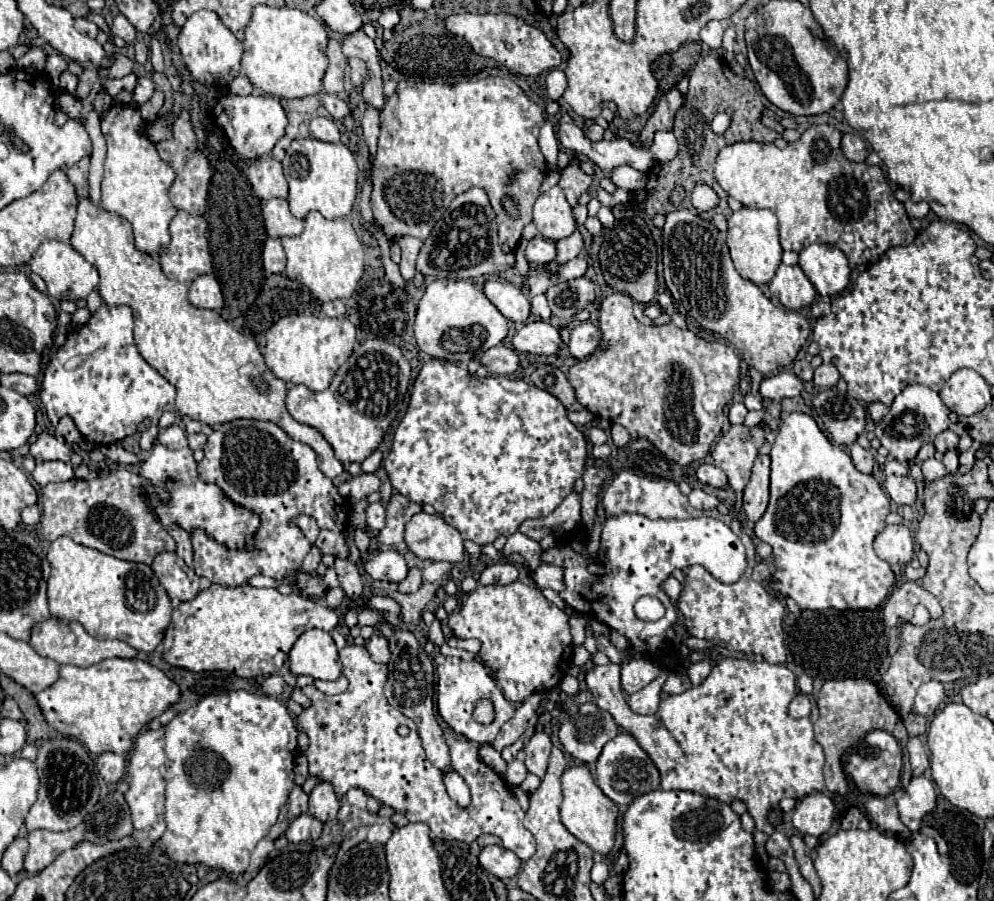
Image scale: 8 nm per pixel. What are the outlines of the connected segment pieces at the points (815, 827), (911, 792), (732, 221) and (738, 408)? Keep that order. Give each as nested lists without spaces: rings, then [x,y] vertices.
[[[816,791],[806,797],[802,797],[794,809],[792,825],[804,833],[820,837],[824,835],[834,819],[834,803],[828,795]]]
[[[924,775],[912,777],[902,797],[898,799],[900,821],[910,831],[918,831],[922,827],[922,817],[934,811],[934,807],[936,807],[936,791],[932,781],[926,779]]]
[[[748,207],[734,211],[728,217],[726,245],[730,249],[736,271],[744,279],[750,279],[756,285],[768,283],[774,277],[776,267],[782,261],[782,247],[778,243],[778,219],[776,219],[774,211],[770,211],[770,209],[748,209]]]
[[[732,403],[730,411],[728,411],[728,419],[732,425],[738,425],[738,423],[744,423],[746,413],[748,413],[748,409],[744,407],[744,403]]]

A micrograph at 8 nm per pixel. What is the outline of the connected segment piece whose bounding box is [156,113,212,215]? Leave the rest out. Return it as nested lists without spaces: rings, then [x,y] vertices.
[[[180,113],[180,117],[174,119],[172,129],[174,129],[174,139],[156,143],[156,149],[158,149],[160,157],[166,159],[176,171],[176,181],[170,187],[170,201],[174,203],[176,209],[184,209],[190,215],[202,215],[204,209],[206,209],[208,183],[210,183],[210,177],[212,177],[210,163],[208,163],[208,159],[204,157],[204,153],[196,145],[196,135],[192,131],[188,113]]]

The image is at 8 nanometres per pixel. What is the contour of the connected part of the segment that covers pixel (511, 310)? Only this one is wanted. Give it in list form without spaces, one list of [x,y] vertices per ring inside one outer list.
[[[490,279],[484,283],[484,295],[496,305],[496,309],[516,325],[524,325],[530,317],[530,299],[518,287],[508,281]]]

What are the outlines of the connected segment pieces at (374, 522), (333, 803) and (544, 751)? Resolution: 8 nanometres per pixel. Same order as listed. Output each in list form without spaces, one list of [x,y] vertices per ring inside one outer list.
[[[382,503],[368,505],[368,509],[366,509],[366,523],[368,523],[368,527],[372,531],[380,531],[384,527],[384,517],[386,517],[386,513],[384,513],[384,505]]]
[[[318,783],[312,793],[310,793],[310,815],[320,819],[322,823],[326,821],[332,821],[336,819],[338,815],[338,807],[340,807],[340,801],[332,789],[330,783]]]
[[[538,731],[534,733],[534,737],[528,741],[528,745],[524,747],[526,751],[526,769],[534,775],[538,775],[540,779],[546,775],[546,765],[548,765],[548,757],[550,757],[550,749],[552,749],[552,741],[546,733]]]

